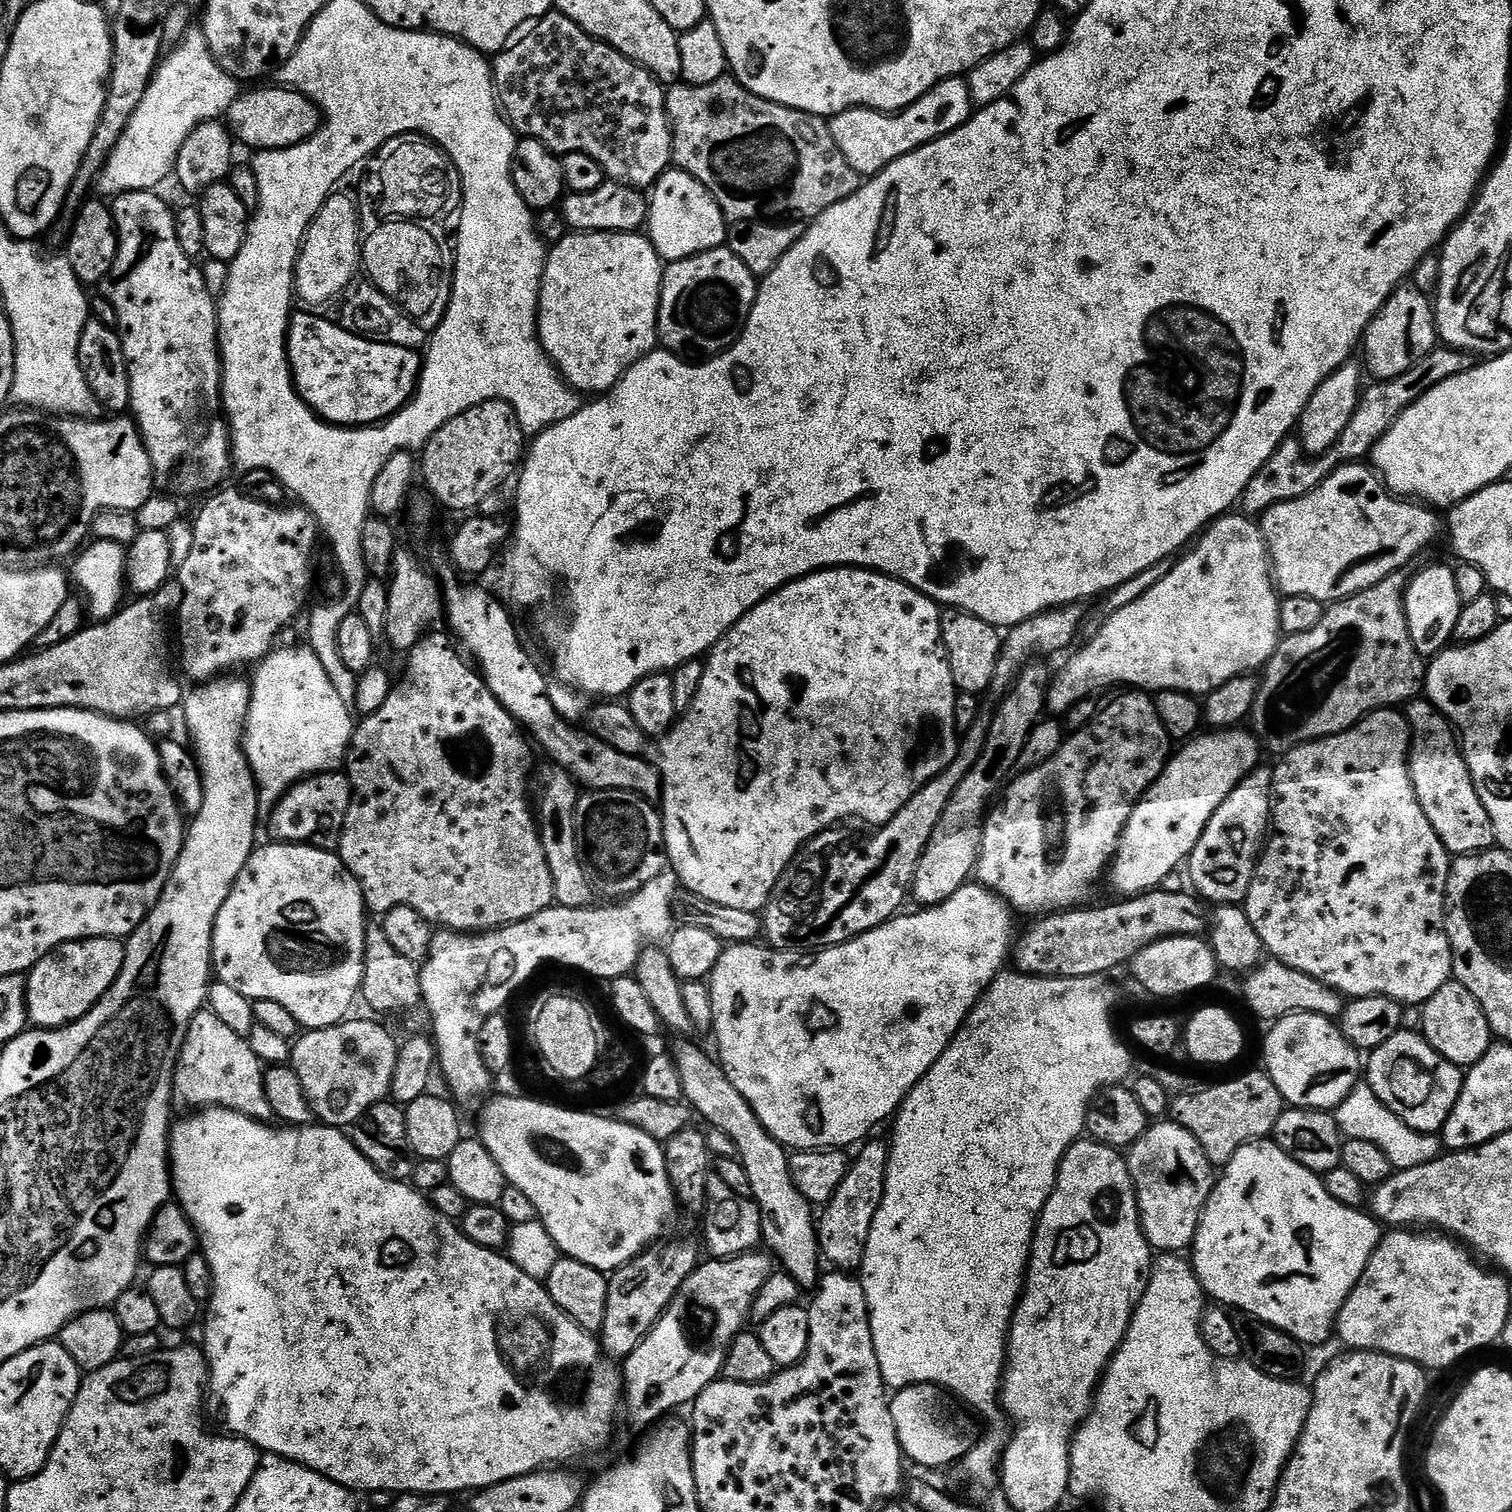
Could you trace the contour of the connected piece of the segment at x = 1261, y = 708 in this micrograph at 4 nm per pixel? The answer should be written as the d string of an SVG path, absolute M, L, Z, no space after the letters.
M1404 570L1390 574L1382 582L1370 586L1370 590L1362 590L1348 600L1338 600L1331 606L1325 607L1322 622L1318 622L1318 626L1314 626L1314 630L1306 630L1306 634L1294 634L1281 639L1279 646L1276 647L1276 653L1263 669L1264 681L1262 679L1259 681L1256 701L1250 717L1251 731L1255 733L1267 751L1269 748L1270 751L1276 752L1275 754L1283 754L1298 744L1306 744L1310 740L1320 740L1323 736L1333 736L1348 728L1353 728L1372 712L1381 708L1407 705L1421 695L1426 675L1426 660L1414 646L1414 642L1410 638L1410 626L1406 622L1404 592L1408 589L1409 579L1409 573Z

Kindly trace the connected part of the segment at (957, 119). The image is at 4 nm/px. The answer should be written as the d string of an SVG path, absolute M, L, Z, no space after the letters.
M952 76L938 86L934 86L918 102L900 112L876 112L872 108L851 108L840 112L828 120L830 134L834 134L834 142L838 150L842 150L842 158L850 162L850 166L862 178L876 176L886 166L890 166L898 158L958 130L974 115L974 105L970 98L968 82L964 76Z

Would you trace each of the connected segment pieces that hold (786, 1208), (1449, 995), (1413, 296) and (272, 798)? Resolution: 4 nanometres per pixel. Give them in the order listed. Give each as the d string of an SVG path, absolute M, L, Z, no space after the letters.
M692 1042L677 1043L680 1045L674 1051L676 1069L682 1078L684 1100L699 1119L701 1116L705 1120L705 1125L720 1128L722 1134L734 1142L736 1156L746 1174L750 1174L751 1199L755 1200L760 1211L762 1240L766 1248L768 1244L767 1251L775 1257L779 1267L794 1278L798 1287L802 1290L815 1289L822 1275L822 1257L820 1243L816 1241L814 1208L794 1188L788 1170L789 1153L765 1130L750 1102L738 1094L723 1067L713 1057L712 1061L702 1049L688 1043Z
M1456 979L1448 981L1434 998L1430 998L1422 1005L1423 1027L1422 1035L1431 1048L1445 1056L1450 1063L1457 1066L1471 1066L1488 1053L1494 1043L1490 1026L1486 1022L1486 1014L1482 1014L1482 1006Z
M1405 282L1394 290L1394 294L1390 294L1378 314L1374 314L1368 323L1362 341L1362 364L1367 375L1368 372L1372 375L1373 381L1383 382L1398 378L1398 374L1406 374L1406 370L1410 370L1418 358L1426 358L1426 354L1430 354L1437 344L1436 313L1429 293L1418 290L1414 283Z
M307 646L279 648L259 661L255 669L256 677L251 677L252 697L242 745L256 778L260 807L264 810L275 808L292 785L299 784L310 776L318 776L321 772L337 771L345 763L354 731L353 709L342 702L338 690L334 690L334 682L330 682L330 674L326 674L322 662L318 662L318 654L314 654L314 650Z

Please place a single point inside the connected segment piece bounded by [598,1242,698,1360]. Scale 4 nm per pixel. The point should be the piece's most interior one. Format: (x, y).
(638, 1293)

